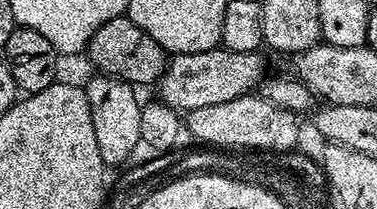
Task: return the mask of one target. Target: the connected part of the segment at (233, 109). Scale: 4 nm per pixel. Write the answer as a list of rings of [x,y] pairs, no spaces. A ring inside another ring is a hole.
[[[246,93],[230,102],[202,106],[185,113],[184,126],[198,140],[208,146],[238,146],[242,150],[288,152],[297,146],[300,136],[297,115],[274,104],[257,93]]]

